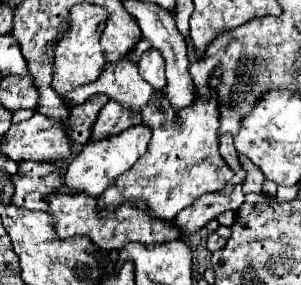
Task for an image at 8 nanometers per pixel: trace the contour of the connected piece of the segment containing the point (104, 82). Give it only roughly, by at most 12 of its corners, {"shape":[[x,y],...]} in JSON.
{"shape":[[126,56],[96,82],[68,92],[82,104],[94,94],[140,112],[162,96]]}

